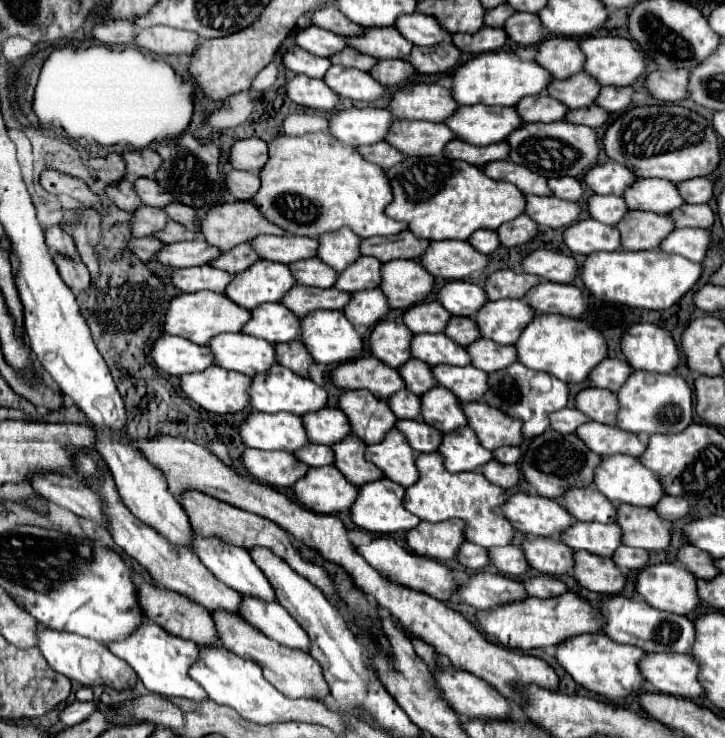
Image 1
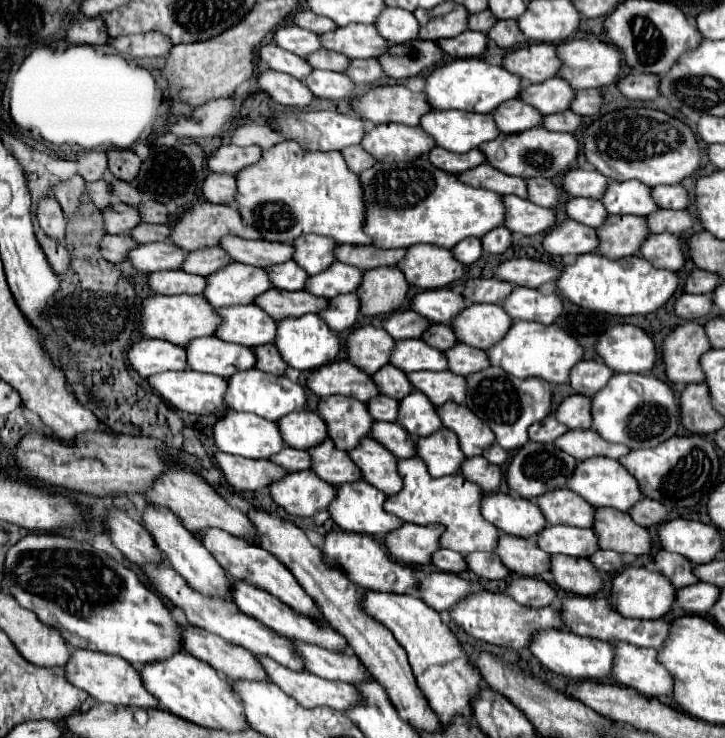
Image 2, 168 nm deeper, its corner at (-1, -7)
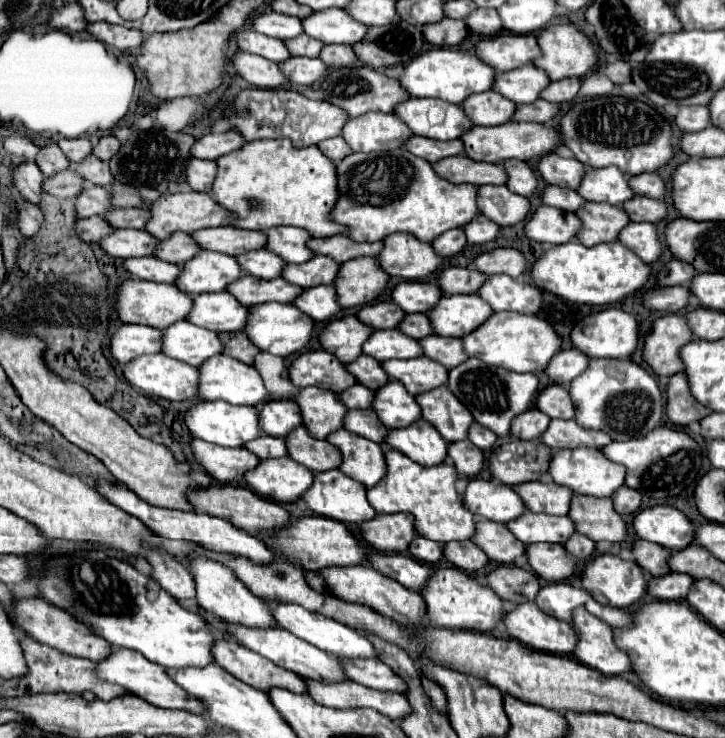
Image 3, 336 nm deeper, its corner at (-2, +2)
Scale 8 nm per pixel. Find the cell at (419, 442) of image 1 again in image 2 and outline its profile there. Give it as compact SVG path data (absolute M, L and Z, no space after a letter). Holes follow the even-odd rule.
M377 421L371 429L371 437L381 441L383 447L387 447L393 455L397 455L399 459L409 459L417 455L417 443L413 437L409 437L409 433L405 431L405 427L401 427L399 423L383 423Z

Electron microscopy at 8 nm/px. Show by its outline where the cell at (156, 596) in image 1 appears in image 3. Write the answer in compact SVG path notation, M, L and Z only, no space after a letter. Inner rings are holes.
M216 640L214 644L214 660L218 666L228 670L238 680L258 688L286 688L294 694L306 694L306 680L298 674L276 666L268 658L248 650L246 646L234 640Z

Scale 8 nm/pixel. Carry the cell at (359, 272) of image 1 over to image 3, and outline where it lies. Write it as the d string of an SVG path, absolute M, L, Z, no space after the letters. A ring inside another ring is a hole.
M312 256L304 264L288 264L282 278L300 288L312 288L318 284L332 284L338 274L338 264L328 256Z

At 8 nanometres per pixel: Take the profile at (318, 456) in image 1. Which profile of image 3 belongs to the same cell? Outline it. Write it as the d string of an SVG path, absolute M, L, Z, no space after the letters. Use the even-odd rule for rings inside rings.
M258 436L258 440L250 440L250 444L244 444L252 454L256 454L258 458L280 458L286 456L286 444L282 438L274 438L274 436Z

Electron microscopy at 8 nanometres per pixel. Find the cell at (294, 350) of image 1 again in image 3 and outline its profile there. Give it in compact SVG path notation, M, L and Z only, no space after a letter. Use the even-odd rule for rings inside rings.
M220 332L218 338L222 338L222 354L228 354L236 360L242 360L244 364L252 364L254 356L258 354L258 348L246 338L244 332Z

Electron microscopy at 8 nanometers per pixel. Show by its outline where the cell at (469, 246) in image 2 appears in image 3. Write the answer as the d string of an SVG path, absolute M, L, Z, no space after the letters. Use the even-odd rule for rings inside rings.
M454 228L450 232L444 232L442 236L438 236L438 240L432 240L430 244L436 250L436 254L444 258L444 256L452 256L460 252L466 246L466 236L462 228Z

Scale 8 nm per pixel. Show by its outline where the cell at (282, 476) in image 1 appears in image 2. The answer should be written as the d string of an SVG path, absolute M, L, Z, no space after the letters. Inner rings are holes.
M217 453L215 455L217 465L223 469L227 483L237 491L257 491L269 487L273 481L281 481L287 471L267 461L249 461L247 457L233 457L229 453Z

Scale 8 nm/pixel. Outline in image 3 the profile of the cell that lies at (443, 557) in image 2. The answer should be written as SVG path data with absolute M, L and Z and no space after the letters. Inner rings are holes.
M416 536L410 542L410 554L420 562L434 564L434 562L438 562L442 558L442 544L434 542L434 540L426 540L422 536Z

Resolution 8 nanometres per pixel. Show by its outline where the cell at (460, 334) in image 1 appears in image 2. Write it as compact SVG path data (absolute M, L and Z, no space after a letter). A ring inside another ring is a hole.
M431 325L429 331L421 337L425 343L437 347L439 351L445 351L445 349L451 349L453 345L459 343L455 331L451 325Z

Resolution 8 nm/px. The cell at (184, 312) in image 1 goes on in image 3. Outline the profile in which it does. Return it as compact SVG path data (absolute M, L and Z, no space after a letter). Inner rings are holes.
M132 278L132 280L124 280L116 290L116 312L122 322L146 324L158 330L164 330L166 326L178 320L184 320L190 312L190 304L192 304L192 296L174 288L174 284L156 284L156 282L144 282Z

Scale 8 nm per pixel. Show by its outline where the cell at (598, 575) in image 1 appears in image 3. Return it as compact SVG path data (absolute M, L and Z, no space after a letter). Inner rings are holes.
M530 544L526 546L526 558L532 572L548 582L558 582L572 576L576 568L562 544Z

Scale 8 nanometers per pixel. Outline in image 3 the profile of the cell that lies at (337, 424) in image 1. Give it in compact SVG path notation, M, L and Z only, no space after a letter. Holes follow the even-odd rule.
M268 400L268 404L260 408L260 420L262 432L276 438L284 438L302 424L302 416L298 414L298 404L294 400Z

